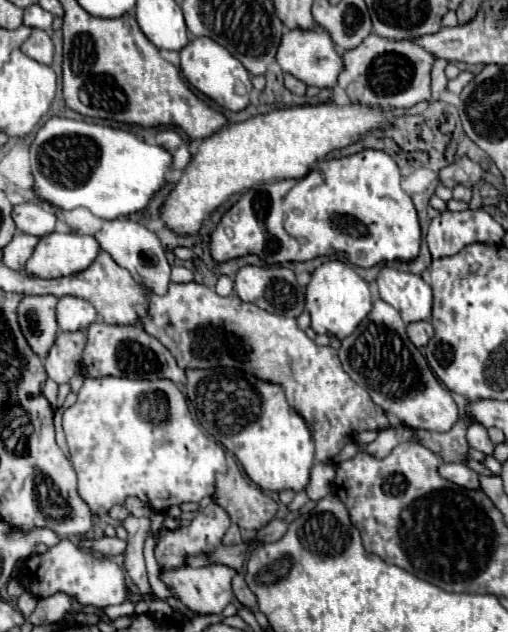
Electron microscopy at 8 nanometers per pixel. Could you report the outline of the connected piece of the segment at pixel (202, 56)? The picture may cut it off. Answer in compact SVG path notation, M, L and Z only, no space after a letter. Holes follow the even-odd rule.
M195 38L179 54L181 54L181 72L187 78L187 82L195 86L199 92L203 92L207 98L211 98L215 104L233 112L241 112L249 106L249 94L253 90L251 76L243 68L243 64L239 64L239 60L235 60L223 46L207 38ZM237 82L245 86L243 92L235 90Z

